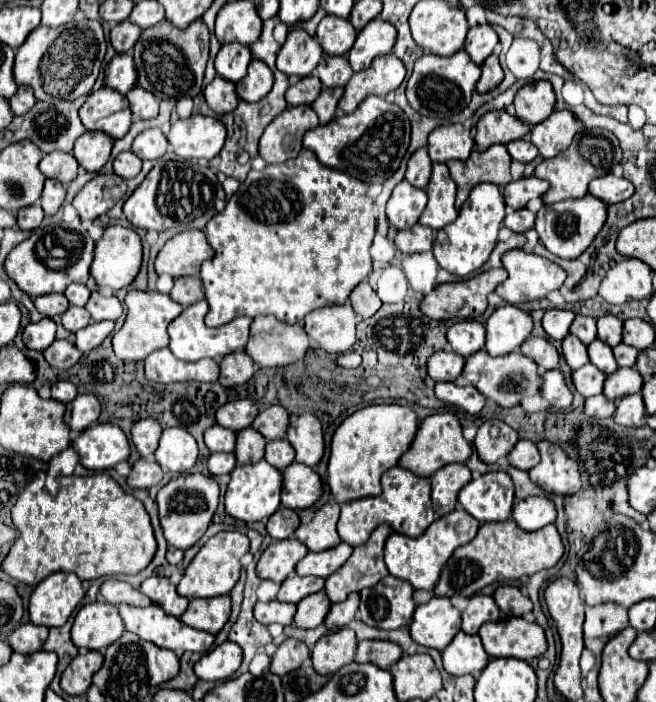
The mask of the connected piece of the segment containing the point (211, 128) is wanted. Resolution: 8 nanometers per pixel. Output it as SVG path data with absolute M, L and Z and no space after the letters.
M193 114L187 120L177 120L169 134L167 140L173 146L175 154L189 160L189 158L207 158L211 160L217 156L225 144L225 126L221 120L203 116L203 114Z

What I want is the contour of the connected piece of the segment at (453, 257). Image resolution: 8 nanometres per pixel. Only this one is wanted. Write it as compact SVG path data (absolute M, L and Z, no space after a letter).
M489 182L477 184L471 190L471 196L467 198L465 206L461 208L459 218L453 224L449 224L437 232L437 240L433 244L433 254L435 254L435 260L439 262L439 266L445 268L449 274L455 274L461 278L479 270L497 244L497 234L503 224L503 218L505 218L505 200L503 200L499 186L493 186Z

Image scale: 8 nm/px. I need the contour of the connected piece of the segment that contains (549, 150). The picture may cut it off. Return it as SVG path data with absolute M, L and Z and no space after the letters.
M557 110L547 120L531 128L531 142L543 158L553 158L563 152L573 136L581 130L581 120L569 110Z

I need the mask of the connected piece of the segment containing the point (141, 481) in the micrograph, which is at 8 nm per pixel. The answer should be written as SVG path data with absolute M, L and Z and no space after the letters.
M139 458L131 466L131 474L127 476L127 484L131 488L151 488L151 486L159 484L161 478L163 478L163 470L161 470L161 466L157 466L157 462L149 462L145 458Z

